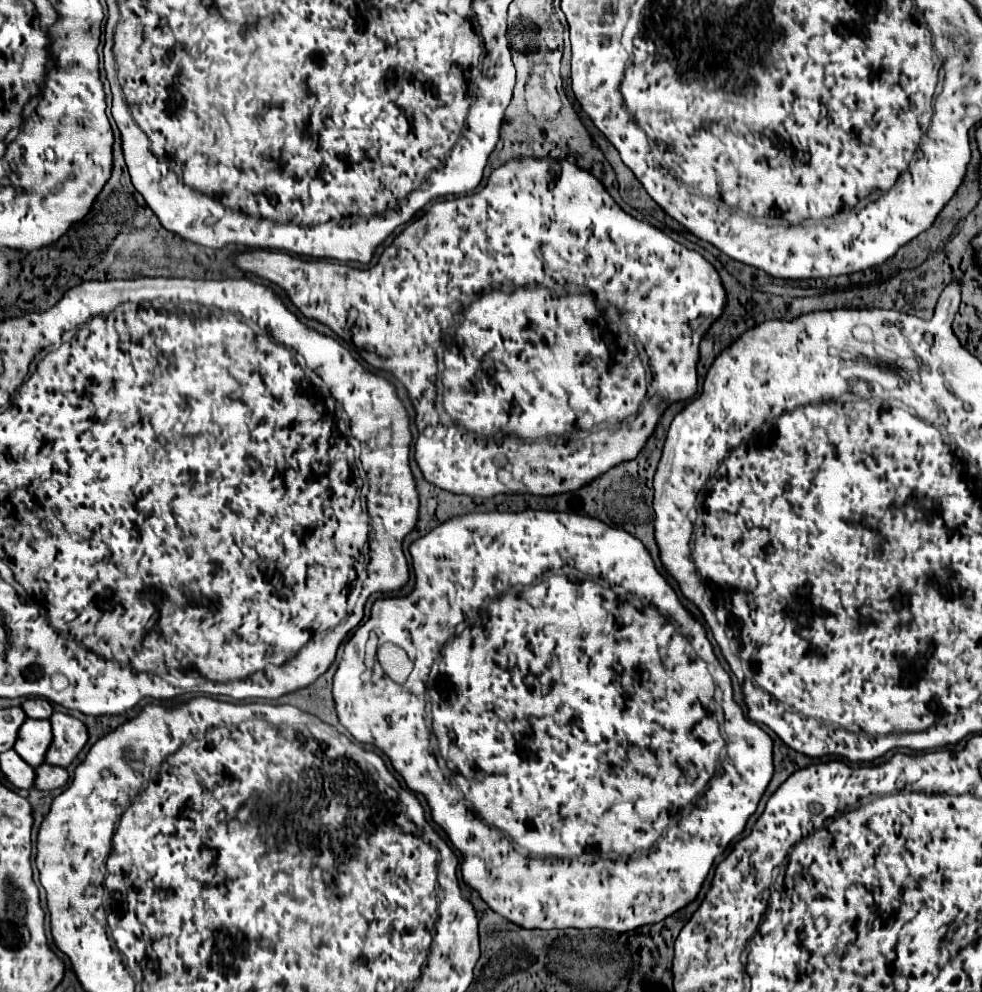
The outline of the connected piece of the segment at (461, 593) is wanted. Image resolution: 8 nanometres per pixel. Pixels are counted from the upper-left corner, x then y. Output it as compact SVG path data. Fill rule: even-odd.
M491 511L491 513L469 513L463 517L453 517L441 523L439 527L435 527L433 531L429 531L425 537L417 539L409 547L409 551L411 551L413 569L417 575L415 589L407 597L387 597L387 599L377 599L373 603L371 619L363 623L355 631L351 641L345 645L343 657L339 661L339 669L333 679L333 695L337 703L339 721L347 727L347 731L359 743L369 743L369 745L364 744L365 747L376 751L382 757L401 786L405 787L407 783L409 789L419 791L419 794L415 795L425 811L427 820L433 823L431 817L433 815L435 823L439 823L445 829L444 832L440 827L440 832L437 833L446 840L449 837L455 849L461 851L463 863L459 851L455 850L459 858L457 878L461 890L467 895L470 887L477 889L479 895L487 901L487 905L493 911L497 911L511 923L525 929L599 927L599 929L625 933L625 931L639 929L643 925L663 921L665 917L673 915L675 911L691 903L697 897L715 857L727 849L727 845L745 829L747 819L755 813L757 803L763 791L767 789L767 783L773 777L773 741L761 727L745 719L741 707L733 701L731 679L721 669L721 665L717 665L717 659L713 659L715 657L713 647L707 641L703 627L683 609L679 597L675 595L667 579L655 569L649 557L649 551L643 547L643 543L623 529L613 529L601 523L599 519L591 519L585 515L557 513L557 511L521 511L521 513ZM569 567L573 569L571 575L567 575ZM461 623L465 623L467 627L463 629L463 633L457 635L457 625ZM369 633L377 633L379 643L389 641L401 647L415 665L403 685L393 683L387 675L381 675L381 673L377 675L377 689L383 689L385 685L385 695L387 695L385 699L379 699L377 705L371 703L369 697L365 697L367 689L363 689L363 681L361 681L361 673L366 670L364 659ZM441 653L443 653L443 659L439 661L439 677L433 689L429 691L431 711L433 711L435 735L439 739L439 753L445 757L451 775L455 775L457 787L451 787L451 783L445 779L443 771L437 765L434 748L438 747L438 742L431 737L433 733L427 727L427 711L425 711L429 671L431 671L431 665L441 657ZM387 685L395 685L395 689L391 691L387 689ZM713 687L721 687L723 696L721 709L715 713L718 721L713 717L713 711L715 711ZM371 745L375 745L385 754ZM723 749L727 749L729 755L719 763L719 753ZM515 843L527 849L529 855L515 851ZM589 849L597 851L597 855L615 853L615 859L599 857L593 861L581 861L579 857L583 853L589 853Z

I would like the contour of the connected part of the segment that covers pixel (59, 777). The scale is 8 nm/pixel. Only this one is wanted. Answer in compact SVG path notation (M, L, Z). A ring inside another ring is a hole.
M43 763L35 769L33 787L41 789L41 791L51 791L51 789L63 787L67 783L67 779L69 779L69 775L63 767L51 767L51 765Z

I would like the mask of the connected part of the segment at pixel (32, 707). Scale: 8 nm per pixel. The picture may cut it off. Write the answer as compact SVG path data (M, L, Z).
M27 699L21 703L21 709L31 719L49 719L53 713L49 701L45 701L45 699Z

